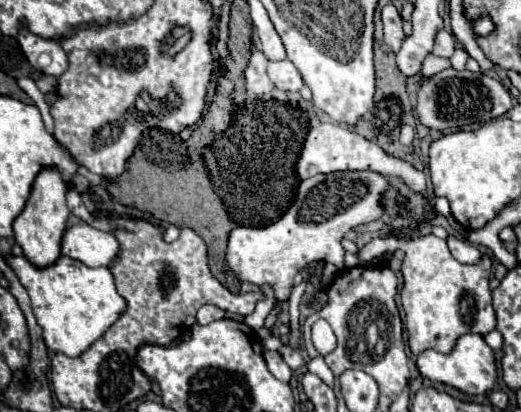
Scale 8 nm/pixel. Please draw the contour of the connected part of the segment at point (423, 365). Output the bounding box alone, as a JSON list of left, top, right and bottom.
[417,334,497,396]

